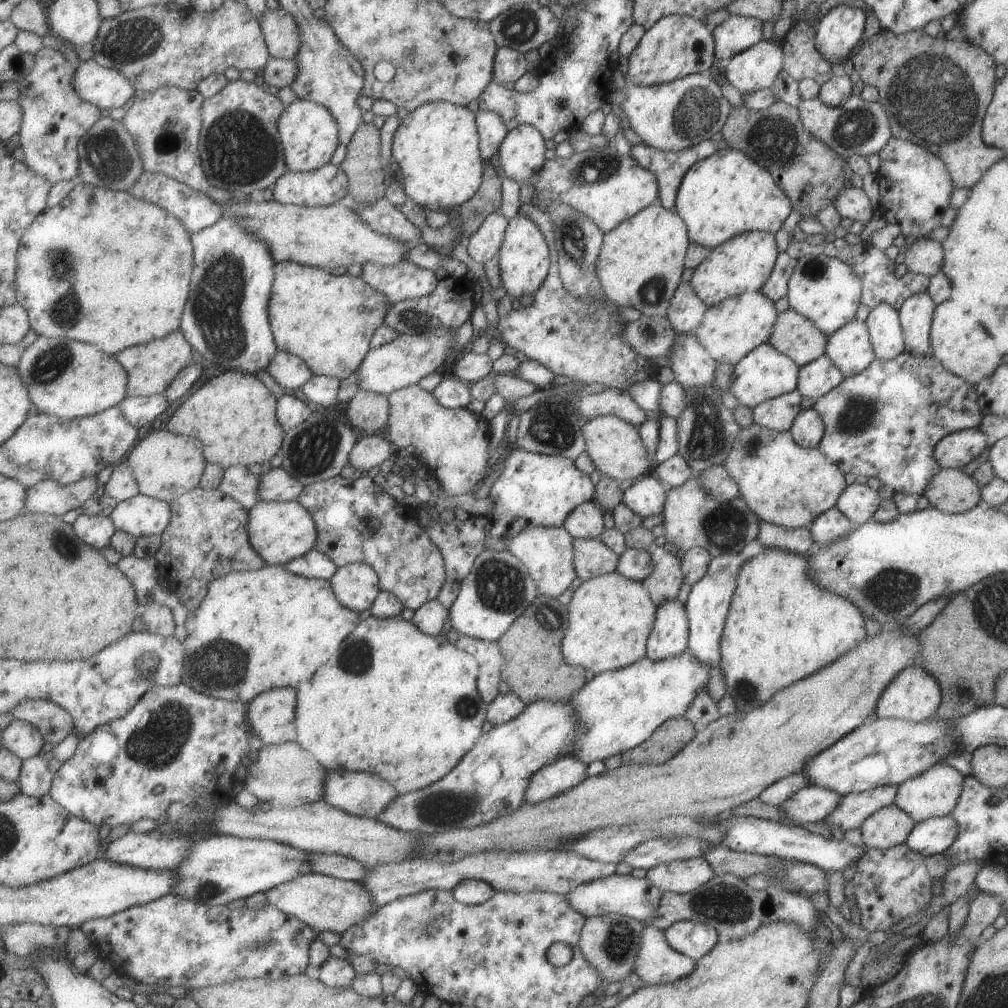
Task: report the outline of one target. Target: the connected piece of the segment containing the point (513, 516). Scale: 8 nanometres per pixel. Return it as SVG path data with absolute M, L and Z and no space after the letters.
M509 446L497 459L496 466L502 472L490 488L489 498L494 504L492 515L485 518L491 521L491 528L486 536L486 548L492 551L507 551L510 541L515 534L521 533L527 526L563 527L567 518L574 512L577 506L591 501L593 496L593 482L587 474L583 474L575 468L575 461L555 455L534 453L519 446Z

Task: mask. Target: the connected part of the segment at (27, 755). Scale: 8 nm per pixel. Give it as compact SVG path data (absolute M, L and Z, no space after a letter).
M17 718L3 730L3 736L4 746L24 761L41 755L46 741L38 726Z

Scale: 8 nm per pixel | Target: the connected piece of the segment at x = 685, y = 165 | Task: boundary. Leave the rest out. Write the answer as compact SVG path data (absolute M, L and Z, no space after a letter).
M704 140L680 151L660 151L640 143L630 146L630 157L641 168L653 173L658 184L657 202L667 210L675 211L675 197L680 179L698 160L717 150L715 142Z

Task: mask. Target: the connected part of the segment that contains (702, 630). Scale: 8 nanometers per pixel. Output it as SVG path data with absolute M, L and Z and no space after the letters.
M741 552L720 554L708 562L706 573L690 586L684 607L688 620L689 652L710 670L718 668L720 661L719 643L724 622L736 585L739 567L747 560Z

